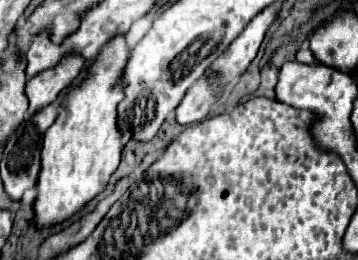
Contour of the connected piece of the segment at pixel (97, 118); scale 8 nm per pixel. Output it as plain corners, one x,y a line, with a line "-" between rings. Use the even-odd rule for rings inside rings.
116,36
94,60
86,64
90,70
88,80
66,96
60,116
44,134
42,164
36,182
38,194
34,200
36,228
50,228
78,214
108,186
110,176
116,172
122,152
120,130
116,126
116,106
124,98
120,78
126,62
126,40
124,36

